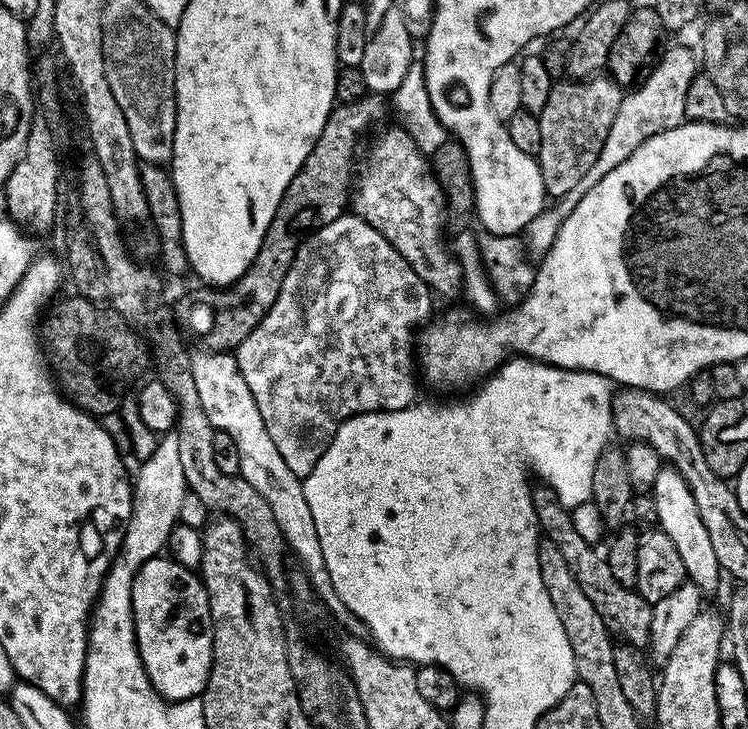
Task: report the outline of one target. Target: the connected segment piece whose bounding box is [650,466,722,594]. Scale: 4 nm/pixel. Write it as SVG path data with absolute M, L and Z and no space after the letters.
M661 467L650 494L654 498L654 506L658 506L659 531L670 534L670 542L674 542L678 554L682 557L685 577L698 585L701 593L708 594L714 591L720 584L722 569L718 562L718 554L714 554L710 534L702 523L702 514L698 514L694 494L690 494L690 486L686 486L686 478L682 478L682 474L678 474L674 467Z

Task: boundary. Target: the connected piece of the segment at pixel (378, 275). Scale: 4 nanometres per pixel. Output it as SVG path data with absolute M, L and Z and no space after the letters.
M342 215L334 222L321 224L301 239L300 248L292 259L286 282L282 282L282 290L278 290L274 306L270 307L269 312L234 352L238 370L242 378L246 378L246 386L250 386L250 394L254 394L258 414L262 414L262 422L266 422L266 430L274 446L278 446L278 453L294 474L303 478L310 474L310 470L314 470L314 466L318 466L318 458L326 454L334 434L350 417L361 416L367 412L393 412L411 408L417 403L418 356L414 351L414 341L418 336L418 329L433 315L432 300L434 301L433 292L425 286L422 278L418 278L418 274L414 274L410 262L406 262L406 258L402 258L402 254L398 254L398 250L394 250L394 246L390 246L390 242L386 242L386 238L382 238L382 234L378 234L378 230L374 230L374 226L367 224L361 216Z

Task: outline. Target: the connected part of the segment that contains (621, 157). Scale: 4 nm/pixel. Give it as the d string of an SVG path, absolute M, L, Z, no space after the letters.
M672 48L666 52L652 64L652 72L635 85L618 106L618 114L614 114L614 126L610 126L610 134L606 134L606 142L602 146L602 154L598 154L598 162L594 162L594 166L586 170L586 174L578 181L578 186L574 186L574 190L559 196L553 203L556 204L553 208L552 205L545 207L544 211L539 212L528 223L526 236L532 239L530 252L533 257L543 257L544 253L550 250L562 222L570 218L570 210L574 210L574 206L582 202L582 194L586 194L586 190L593 188L597 182L602 182L602 178L606 178L606 174L610 174L614 166L622 166L622 162L626 162L626 158L630 158L630 154L634 154L634 150L638 150L642 142L654 138L654 134L685 123L686 90L690 90L690 82L698 74L698 56L688 48Z

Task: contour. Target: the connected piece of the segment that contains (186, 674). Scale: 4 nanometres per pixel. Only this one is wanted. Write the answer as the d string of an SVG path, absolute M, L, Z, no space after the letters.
M147 560L134 578L132 617L136 627L136 648L152 687L169 702L197 699L208 681L208 671L212 669L212 611L203 579L177 560Z

